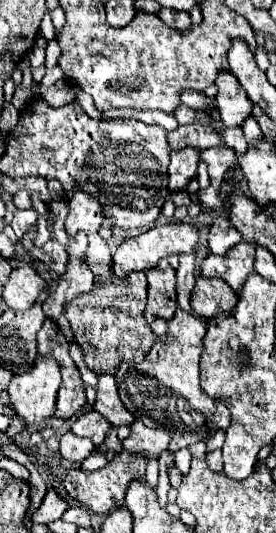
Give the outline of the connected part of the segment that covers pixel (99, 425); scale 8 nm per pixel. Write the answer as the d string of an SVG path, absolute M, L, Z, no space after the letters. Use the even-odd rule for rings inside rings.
M89 411L73 421L71 433L79 437L89 437L95 443L95 447L99 447L109 429L111 429L111 423L107 423L105 417L101 417L97 411Z

